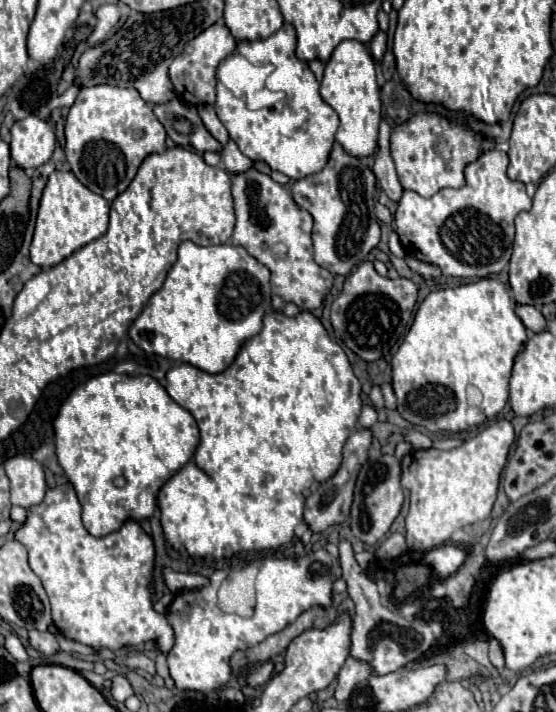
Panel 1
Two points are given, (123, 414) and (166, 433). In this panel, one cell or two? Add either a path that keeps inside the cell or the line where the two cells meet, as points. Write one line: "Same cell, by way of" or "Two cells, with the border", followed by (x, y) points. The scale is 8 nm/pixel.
Same cell, by way of (143, 420), (167, 430)

